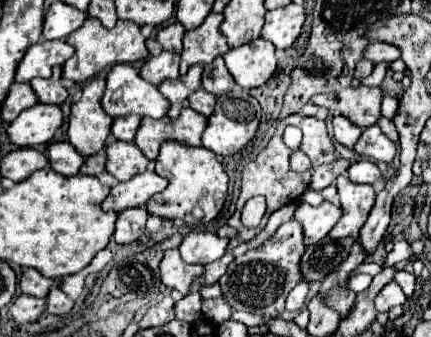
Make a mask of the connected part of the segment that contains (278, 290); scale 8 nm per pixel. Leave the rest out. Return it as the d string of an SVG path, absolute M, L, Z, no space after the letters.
M297 221L283 223L271 239L267 239L257 249L247 251L241 257L231 261L231 267L221 277L221 291L225 301L237 311L249 311L257 315L271 315L279 317L283 313L285 297L289 291L301 281L299 273L299 259L305 251L303 245L303 229Z

